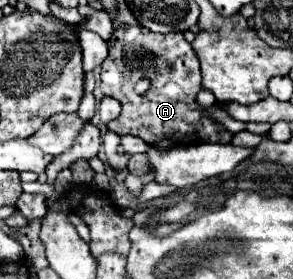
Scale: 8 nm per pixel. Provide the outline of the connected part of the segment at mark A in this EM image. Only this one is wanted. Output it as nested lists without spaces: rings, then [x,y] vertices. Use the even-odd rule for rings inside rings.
[[[120,25],[108,39],[108,59],[102,63],[102,93],[118,99],[122,103],[122,113],[118,119],[108,123],[108,131],[116,135],[134,135],[144,139],[152,147],[172,147],[190,143],[228,143],[230,133],[204,115],[196,105],[196,95],[200,87],[200,65],[190,43],[184,41],[182,33],[152,33],[140,25]],[[140,79],[150,81],[146,93],[136,93],[134,87]]]

